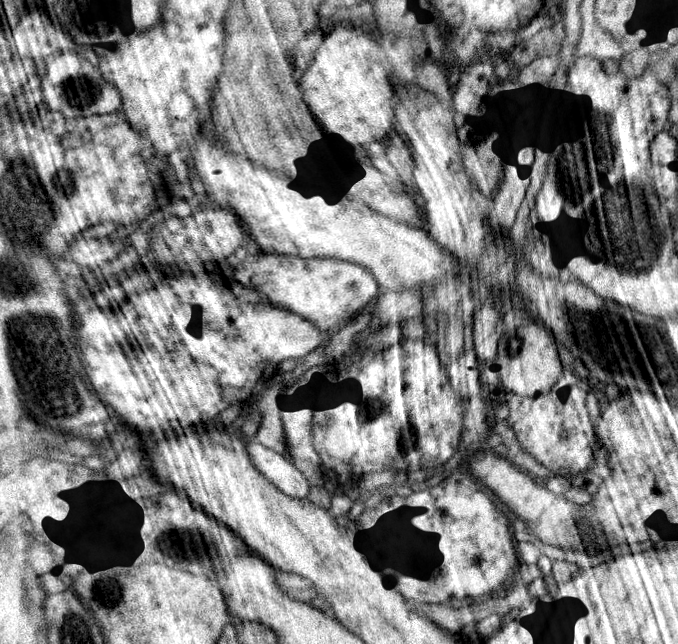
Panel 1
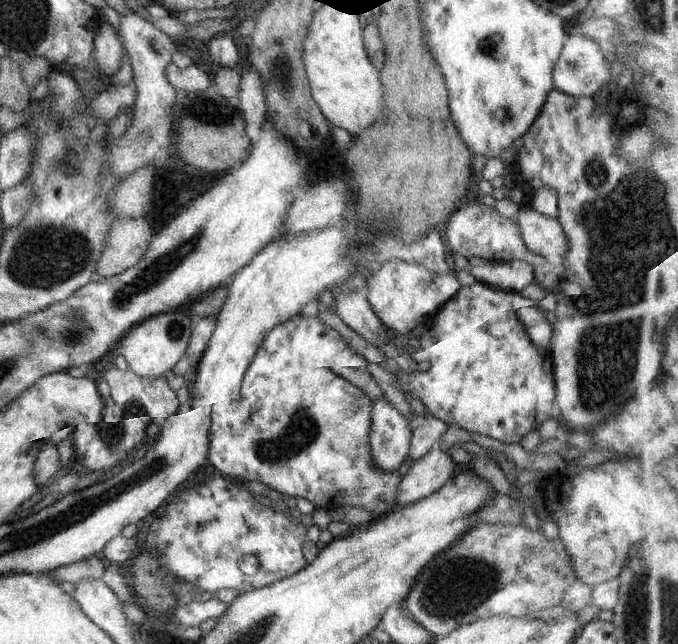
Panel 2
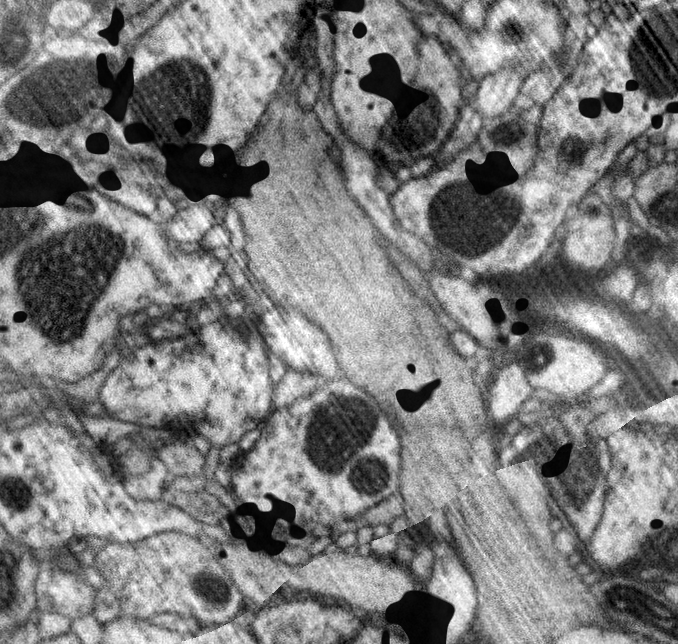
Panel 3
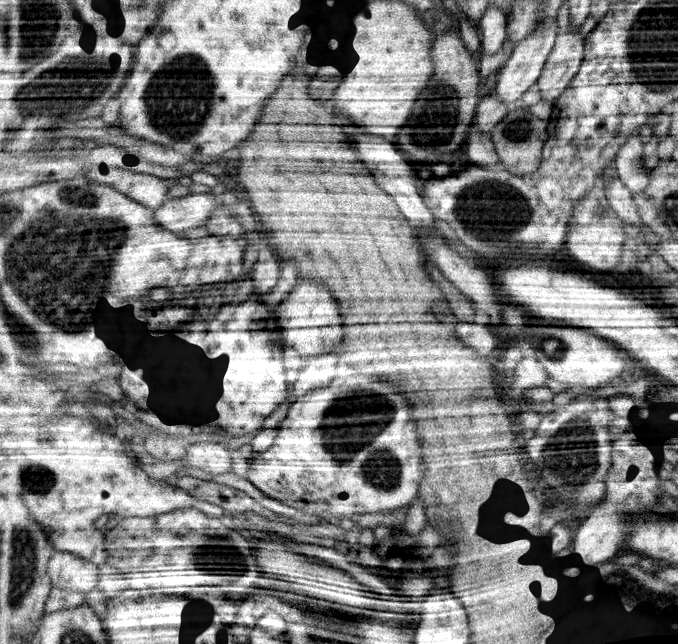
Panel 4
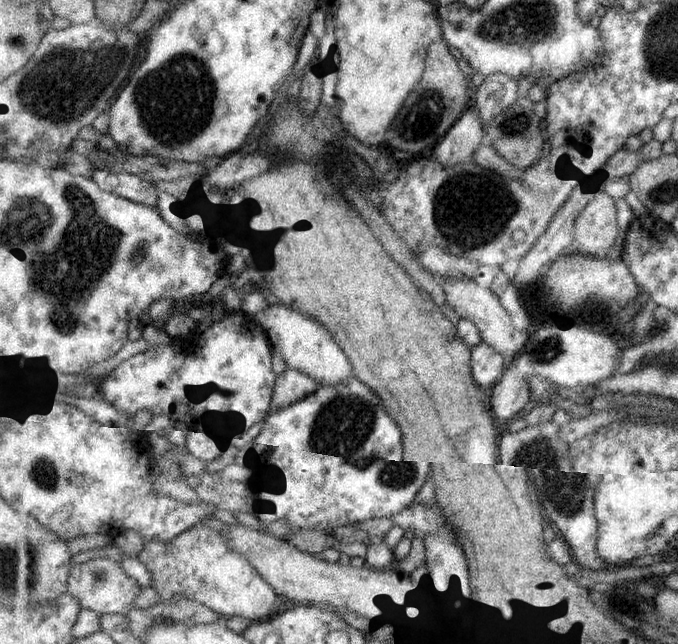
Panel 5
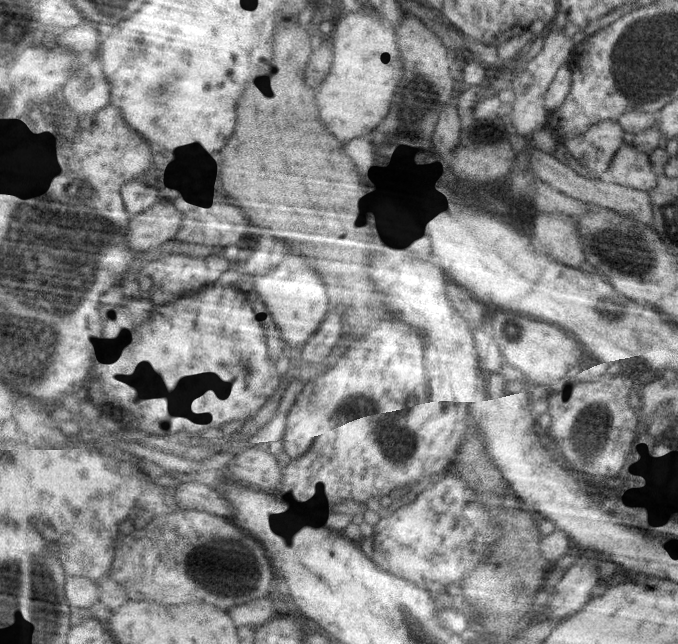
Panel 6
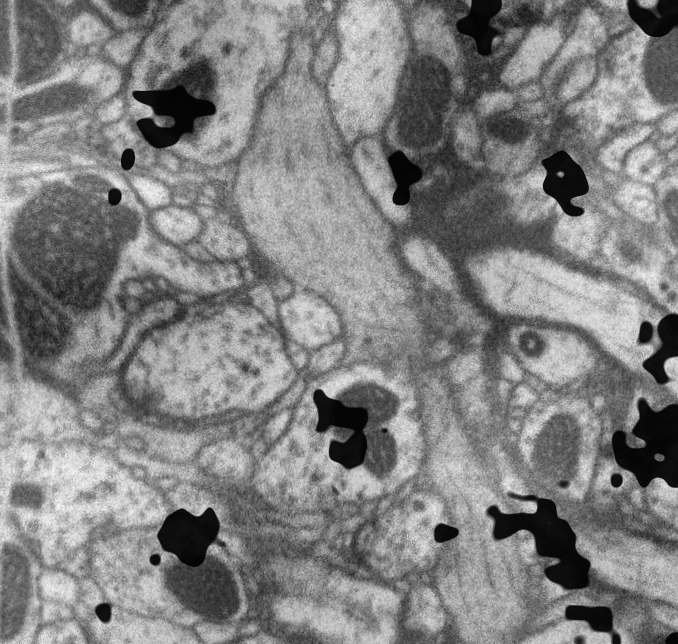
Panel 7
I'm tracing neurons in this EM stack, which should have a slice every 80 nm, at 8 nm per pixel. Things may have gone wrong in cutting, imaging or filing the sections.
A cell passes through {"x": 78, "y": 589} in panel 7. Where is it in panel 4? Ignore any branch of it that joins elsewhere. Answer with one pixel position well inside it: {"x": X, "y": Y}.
{"x": 71, "y": 572}

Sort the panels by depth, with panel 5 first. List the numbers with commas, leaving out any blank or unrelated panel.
5, 3, 4, 7, 6, 2, 1

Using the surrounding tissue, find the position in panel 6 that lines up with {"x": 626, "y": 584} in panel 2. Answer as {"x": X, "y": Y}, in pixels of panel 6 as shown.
{"x": 53, "y": 580}

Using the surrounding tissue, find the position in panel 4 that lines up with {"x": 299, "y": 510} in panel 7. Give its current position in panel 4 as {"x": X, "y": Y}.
{"x": 303, "y": 505}

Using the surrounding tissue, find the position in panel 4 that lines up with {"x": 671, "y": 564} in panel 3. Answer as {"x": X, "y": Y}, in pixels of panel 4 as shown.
{"x": 663, "y": 550}

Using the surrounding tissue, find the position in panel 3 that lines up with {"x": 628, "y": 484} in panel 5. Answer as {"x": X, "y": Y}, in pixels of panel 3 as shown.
{"x": 631, "y": 475}

